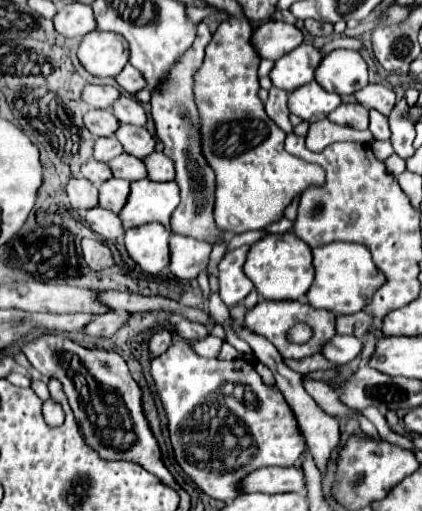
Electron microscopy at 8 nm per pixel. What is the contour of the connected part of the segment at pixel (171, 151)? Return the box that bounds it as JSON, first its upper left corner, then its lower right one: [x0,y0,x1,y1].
[151,23,223,243]

